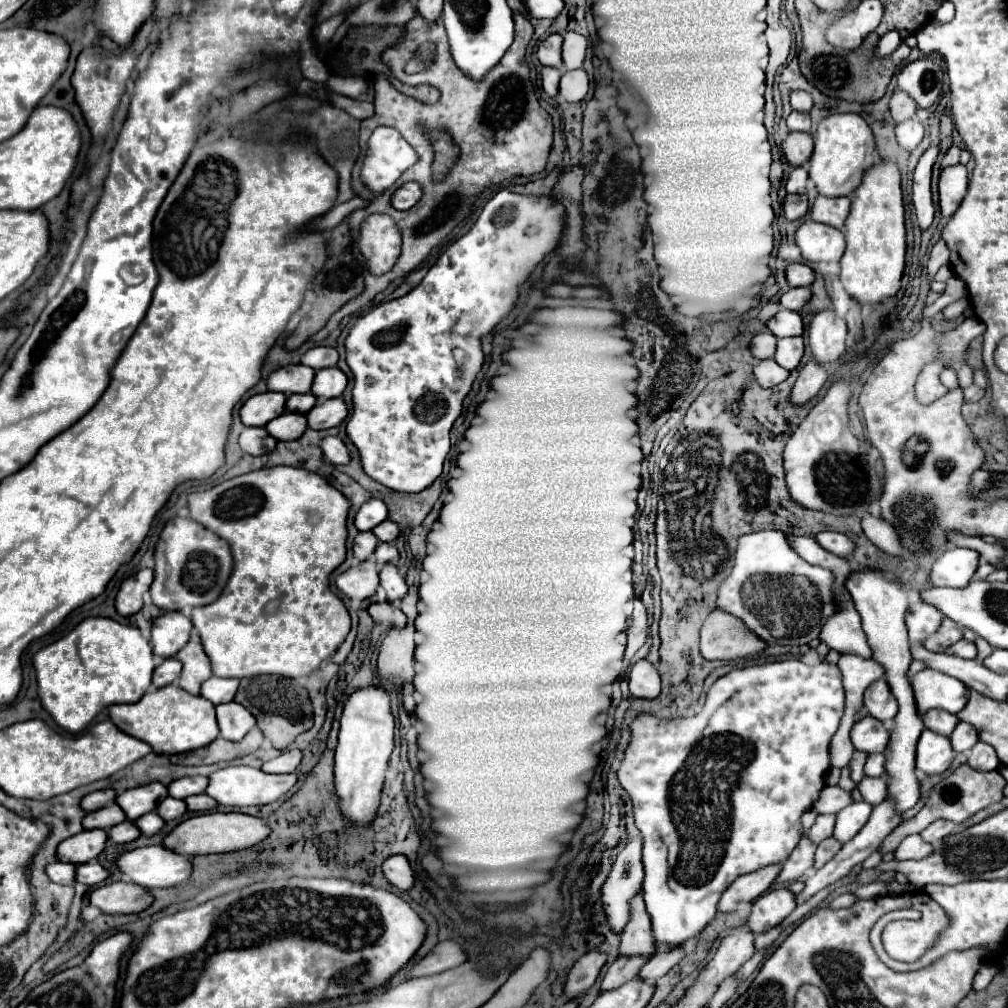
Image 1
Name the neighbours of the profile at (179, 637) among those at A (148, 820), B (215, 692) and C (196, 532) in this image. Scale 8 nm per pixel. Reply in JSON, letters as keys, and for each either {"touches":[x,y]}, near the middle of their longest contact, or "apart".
{"A":"apart","B":"apart","C":{"touches":[173,610]}}

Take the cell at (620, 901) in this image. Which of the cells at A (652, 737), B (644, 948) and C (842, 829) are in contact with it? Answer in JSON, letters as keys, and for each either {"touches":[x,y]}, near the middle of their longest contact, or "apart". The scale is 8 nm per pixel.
{"A":{"touches":[642,861]},"B":{"touches":[630,914]},"C":"apart"}

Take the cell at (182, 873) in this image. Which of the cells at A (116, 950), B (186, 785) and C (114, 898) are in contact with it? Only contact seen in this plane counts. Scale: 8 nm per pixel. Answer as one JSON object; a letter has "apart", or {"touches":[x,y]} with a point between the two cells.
{"A":"apart","B":"apart","C":{"touches":[137,884]}}

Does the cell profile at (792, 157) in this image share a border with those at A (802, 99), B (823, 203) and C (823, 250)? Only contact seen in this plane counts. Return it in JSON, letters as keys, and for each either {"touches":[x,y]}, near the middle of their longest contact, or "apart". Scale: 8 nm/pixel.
{"A":"apart","B":"apart","C":"apart"}

